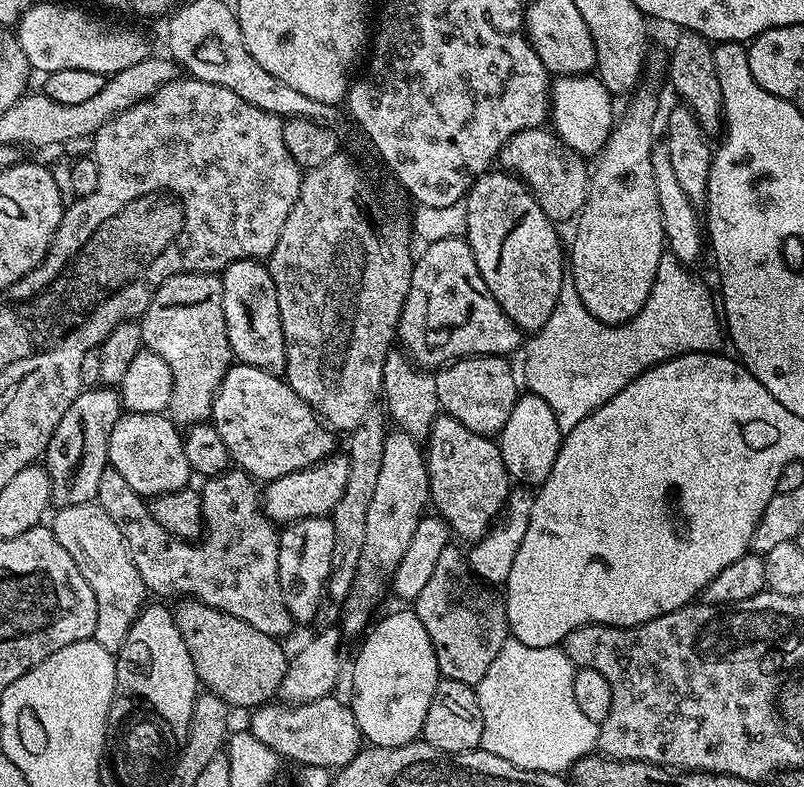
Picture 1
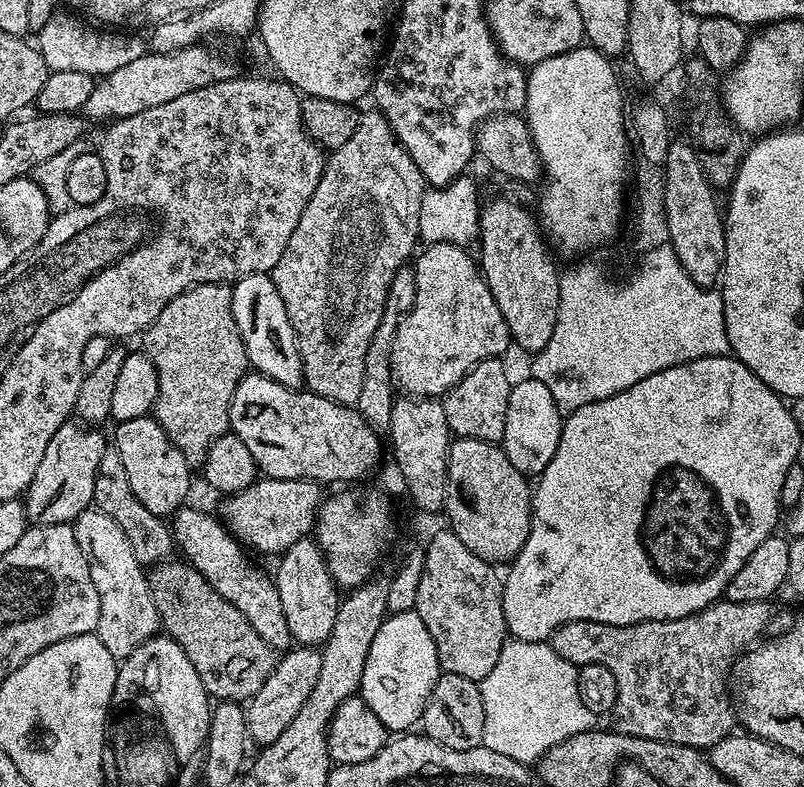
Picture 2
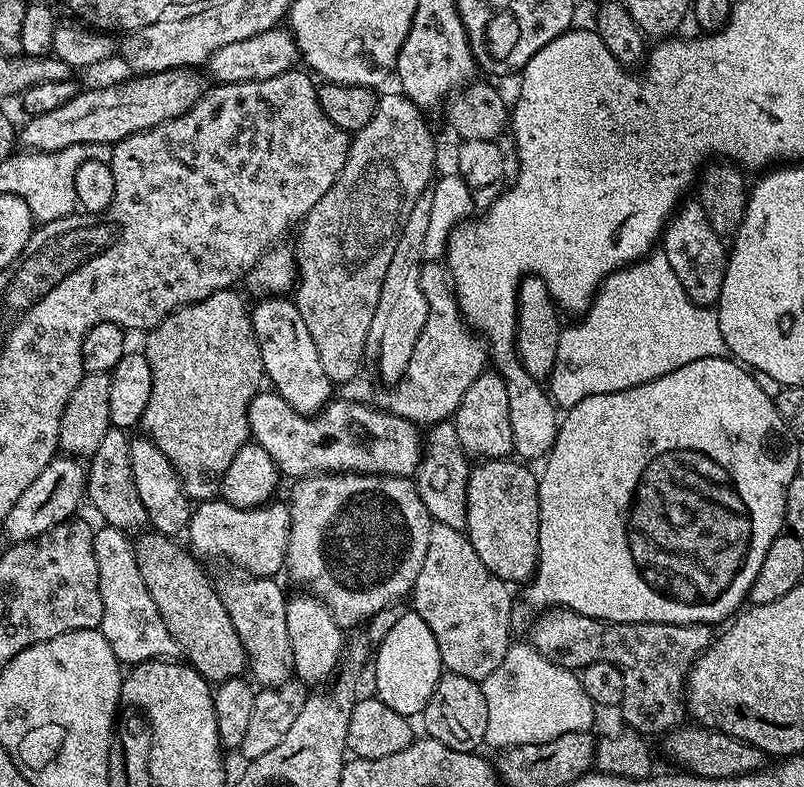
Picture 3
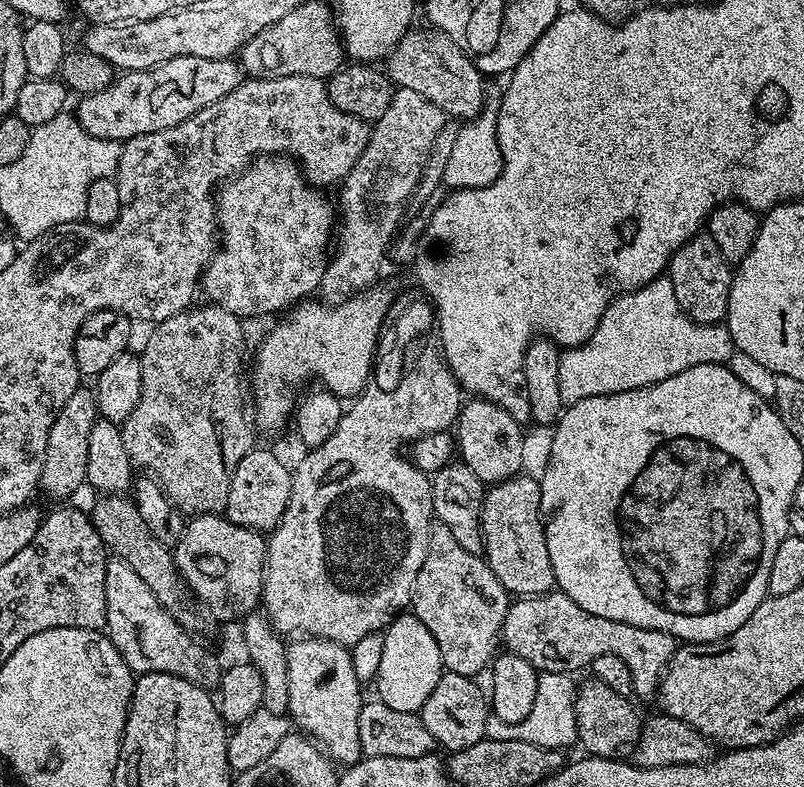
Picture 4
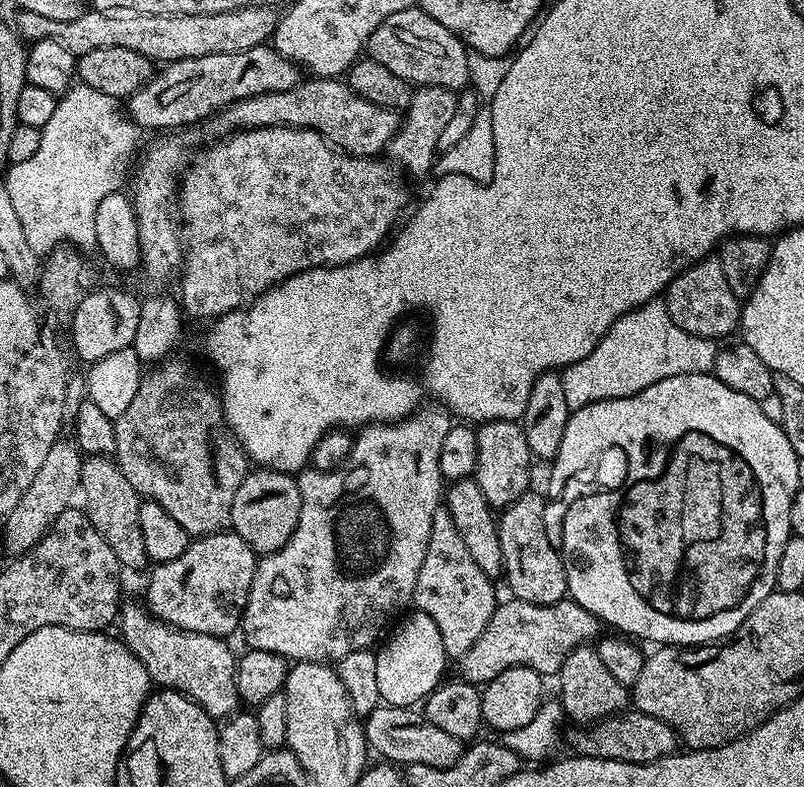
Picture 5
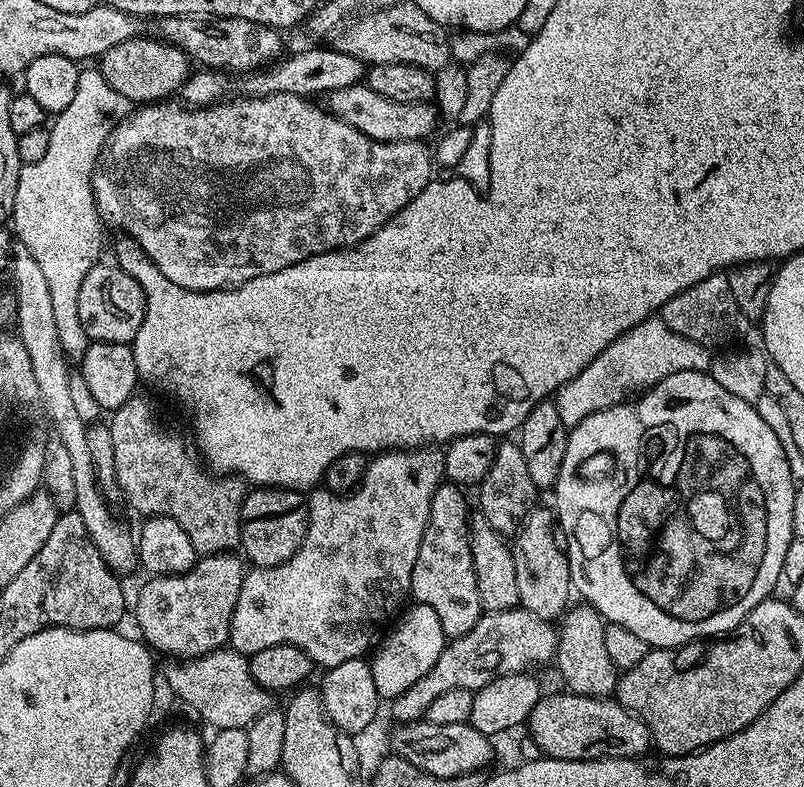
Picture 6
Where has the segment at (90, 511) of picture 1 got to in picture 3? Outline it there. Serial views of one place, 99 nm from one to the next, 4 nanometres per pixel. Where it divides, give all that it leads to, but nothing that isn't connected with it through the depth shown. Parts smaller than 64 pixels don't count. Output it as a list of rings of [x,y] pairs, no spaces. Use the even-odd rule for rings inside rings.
[[[100,526],[100,529],[95,529],[92,538],[92,553],[94,562],[98,564],[98,590],[102,594],[102,622],[98,630],[106,638],[106,642],[110,642],[110,650],[114,650],[121,665],[135,666],[147,660],[175,657],[178,649],[174,638],[166,630],[166,622],[162,622],[162,614],[158,614],[158,606],[154,606],[154,598],[150,598],[146,582],[142,582],[142,574],[138,574],[133,541],[119,528]]]

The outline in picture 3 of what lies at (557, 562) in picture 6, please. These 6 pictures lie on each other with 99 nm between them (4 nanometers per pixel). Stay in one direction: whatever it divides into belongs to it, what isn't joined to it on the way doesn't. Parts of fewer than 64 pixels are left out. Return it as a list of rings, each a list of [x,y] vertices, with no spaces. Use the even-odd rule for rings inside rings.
[[[484,458],[471,465],[466,486],[464,528],[470,546],[474,546],[474,554],[482,558],[486,570],[505,582],[524,582],[529,579],[536,562],[540,482],[527,463],[512,459]]]

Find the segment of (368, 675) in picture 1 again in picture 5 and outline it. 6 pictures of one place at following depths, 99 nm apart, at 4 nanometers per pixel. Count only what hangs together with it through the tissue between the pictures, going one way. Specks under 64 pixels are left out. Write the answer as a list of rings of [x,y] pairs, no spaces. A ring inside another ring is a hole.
[[[419,610],[409,611],[408,614],[396,629],[391,629],[392,637],[388,641],[385,639],[375,653],[380,698],[385,705],[393,708],[412,708],[427,700],[445,679],[444,667],[450,664],[434,618]]]

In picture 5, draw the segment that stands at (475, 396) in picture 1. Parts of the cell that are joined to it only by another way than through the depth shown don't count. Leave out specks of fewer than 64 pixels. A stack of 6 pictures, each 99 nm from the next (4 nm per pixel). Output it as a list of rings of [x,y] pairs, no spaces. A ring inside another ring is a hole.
[[[485,420],[476,428],[478,462],[474,479],[486,494],[486,502],[493,510],[509,508],[526,491],[532,480],[534,457],[526,442],[523,427],[515,420]]]

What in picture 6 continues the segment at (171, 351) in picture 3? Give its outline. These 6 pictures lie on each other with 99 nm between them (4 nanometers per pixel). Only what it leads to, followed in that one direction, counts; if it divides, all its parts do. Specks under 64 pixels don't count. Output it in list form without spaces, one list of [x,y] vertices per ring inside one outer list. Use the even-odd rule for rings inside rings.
[[[134,394],[129,398],[122,407],[116,409],[111,413],[110,419],[107,421],[108,429],[110,430],[110,438],[114,441],[114,470],[116,471],[116,481],[120,483],[120,490],[123,499],[128,499],[128,504],[136,512],[141,512],[141,517],[147,518],[149,516],[169,516],[174,518],[174,522],[178,522],[178,526],[182,526],[182,530],[186,530],[186,535],[190,537],[190,542],[194,542],[194,550],[200,556],[213,556],[219,552],[232,552],[240,548],[240,504],[244,501],[245,496],[248,495],[250,488],[245,481],[241,480],[239,476],[231,474],[213,474],[206,470],[202,463],[202,457],[193,441],[188,440],[176,428],[171,428],[168,424],[163,424],[160,421],[160,416],[156,413],[156,408],[141,394]]]

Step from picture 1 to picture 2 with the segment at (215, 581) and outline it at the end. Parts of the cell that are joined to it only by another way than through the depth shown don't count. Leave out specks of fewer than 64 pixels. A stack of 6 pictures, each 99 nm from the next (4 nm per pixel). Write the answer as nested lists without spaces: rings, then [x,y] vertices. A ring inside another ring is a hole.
[[[105,447],[102,462],[98,462],[92,504],[102,514],[114,518],[118,526],[122,526],[122,534],[130,538],[130,546],[134,546],[134,554],[140,564],[155,566],[173,555],[174,541],[169,525],[161,517],[150,514],[150,510],[146,510],[146,506],[142,506],[142,502],[134,498],[130,490],[130,481],[126,478],[126,466],[122,466],[122,458],[118,458],[115,447]]]

